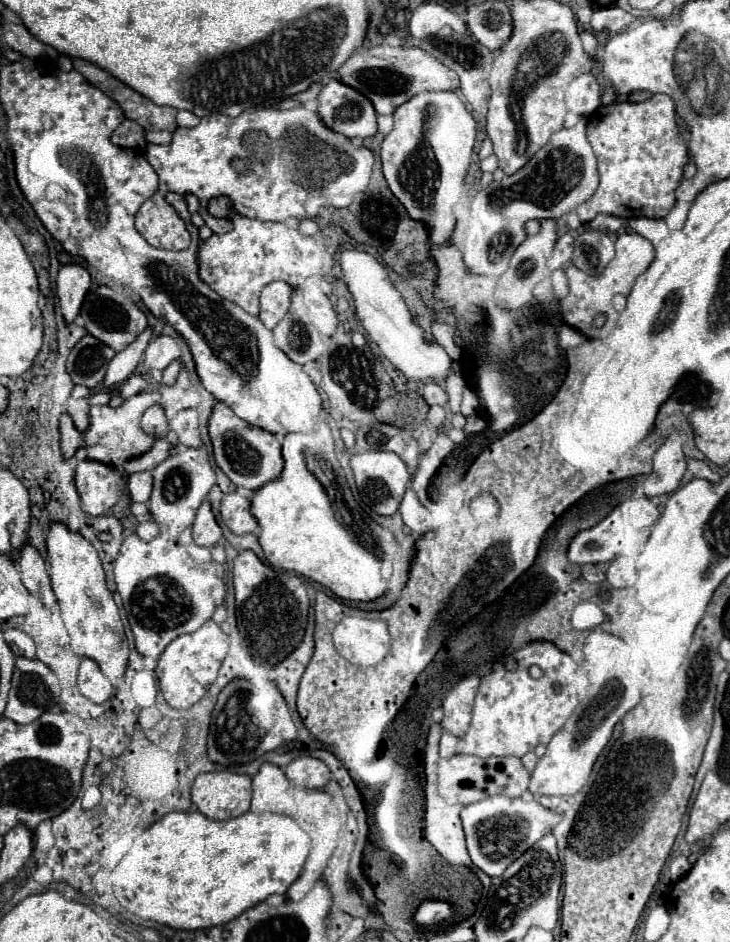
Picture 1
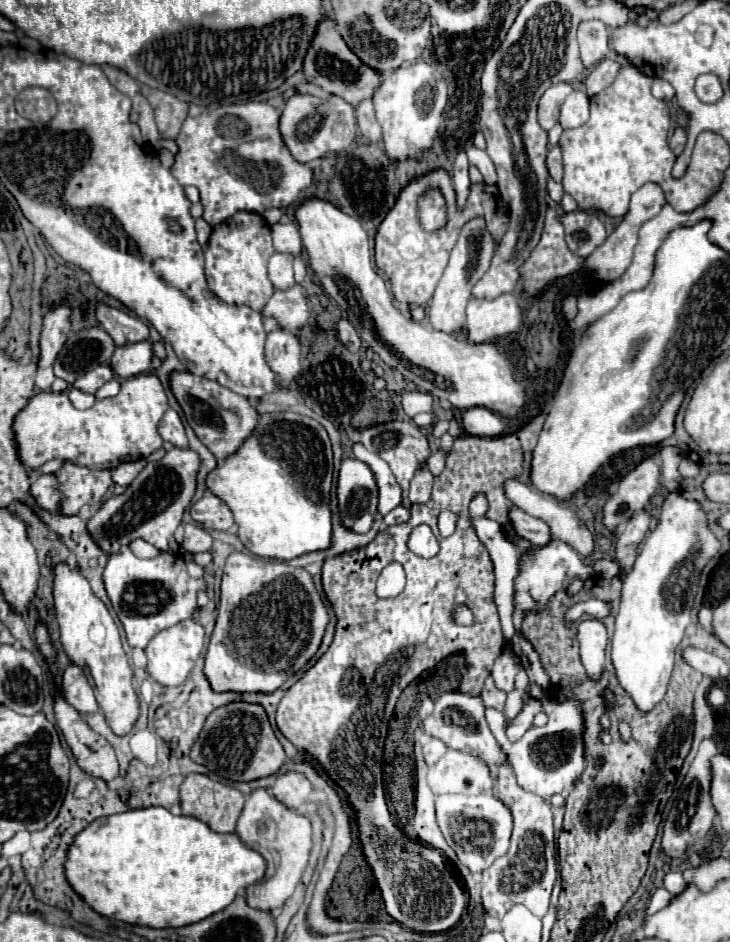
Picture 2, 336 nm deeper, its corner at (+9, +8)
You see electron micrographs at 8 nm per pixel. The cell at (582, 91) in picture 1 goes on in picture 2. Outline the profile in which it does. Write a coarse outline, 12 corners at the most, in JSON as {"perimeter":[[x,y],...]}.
{"perimeter":[[568,83],[546,89],[538,103],[538,123],[550,131],[560,105],[572,93]]}

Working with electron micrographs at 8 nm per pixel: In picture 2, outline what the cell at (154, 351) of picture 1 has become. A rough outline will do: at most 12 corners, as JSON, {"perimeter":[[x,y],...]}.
{"perimeter":[[126,343],[110,359],[112,371],[134,377],[150,371],[152,345]]}

